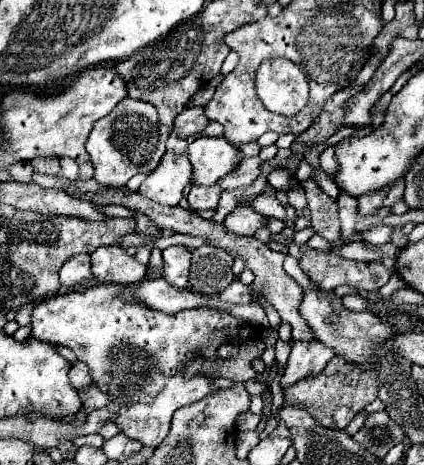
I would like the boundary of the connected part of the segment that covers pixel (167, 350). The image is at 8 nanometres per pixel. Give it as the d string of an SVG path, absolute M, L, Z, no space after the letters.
M94 284L84 290L46 298L32 312L32 336L40 342L70 348L90 368L92 382L110 396L110 402L120 400L112 422L126 436L156 448L168 436L174 410L216 392L214 378L198 374L186 380L182 366L200 358L198 350L210 346L216 334L220 334L220 344L242 342L254 338L258 328L230 312L214 308L164 314L138 300L126 300L122 294L124 286Z

